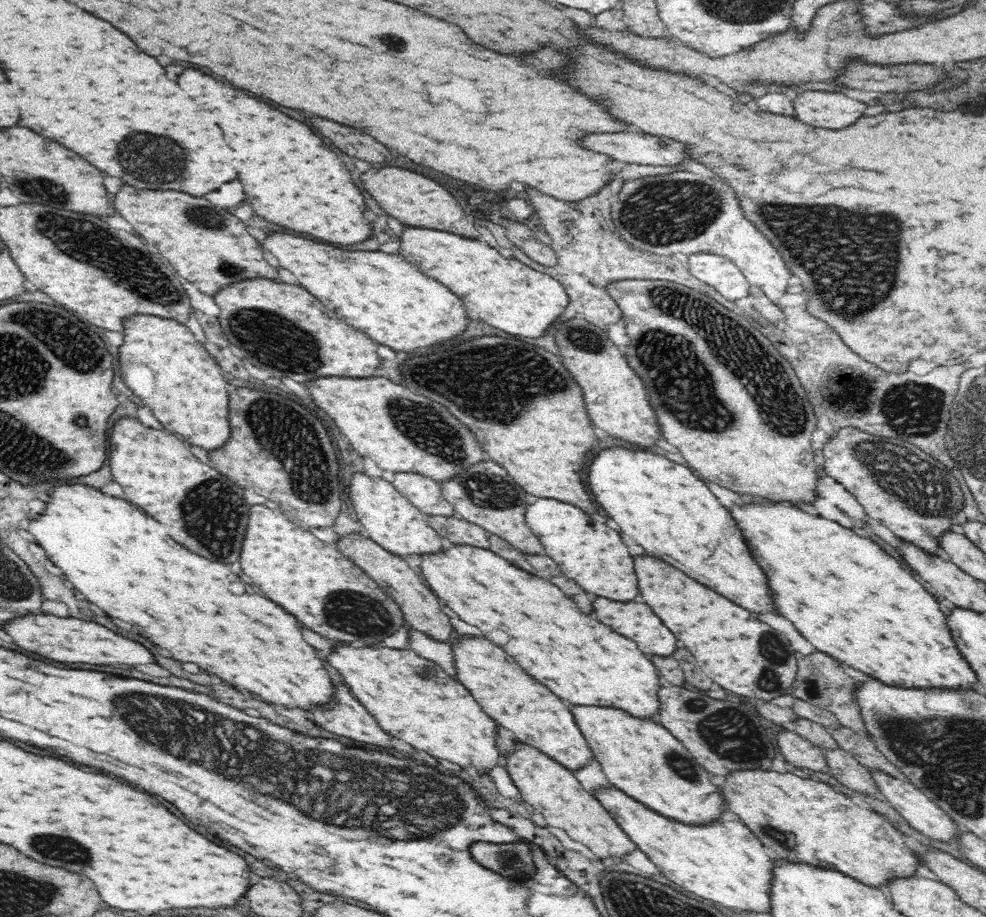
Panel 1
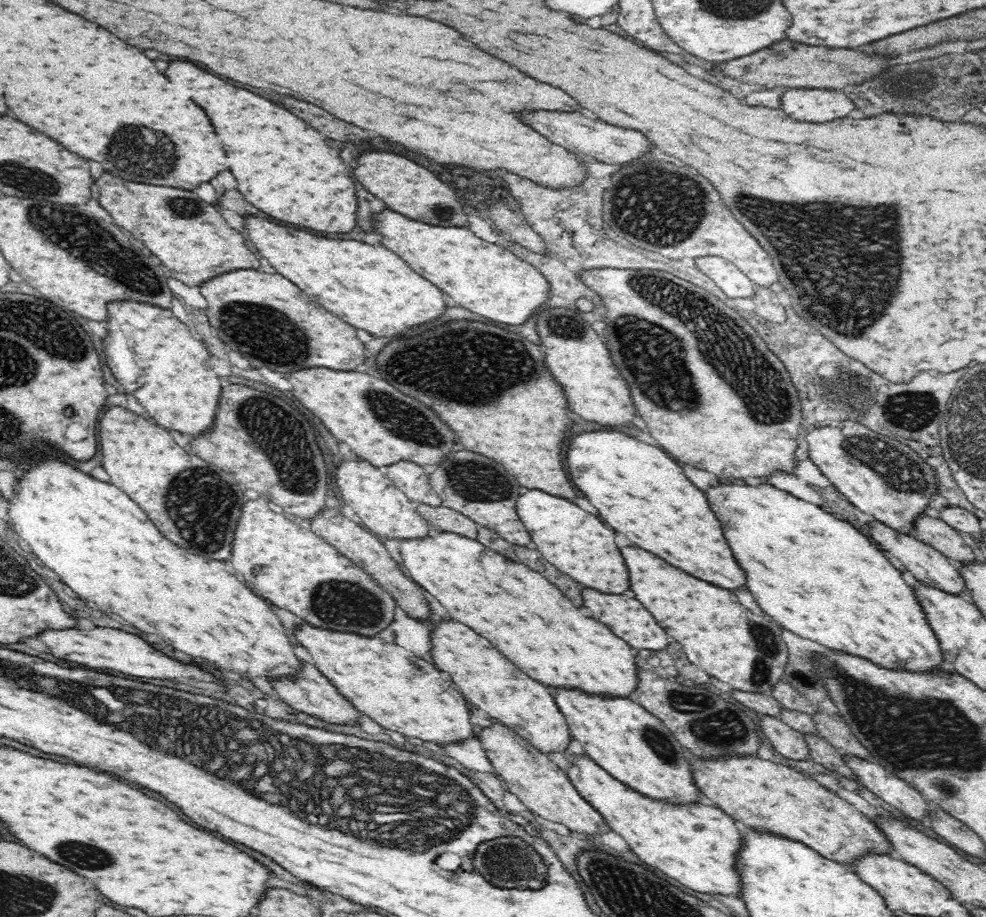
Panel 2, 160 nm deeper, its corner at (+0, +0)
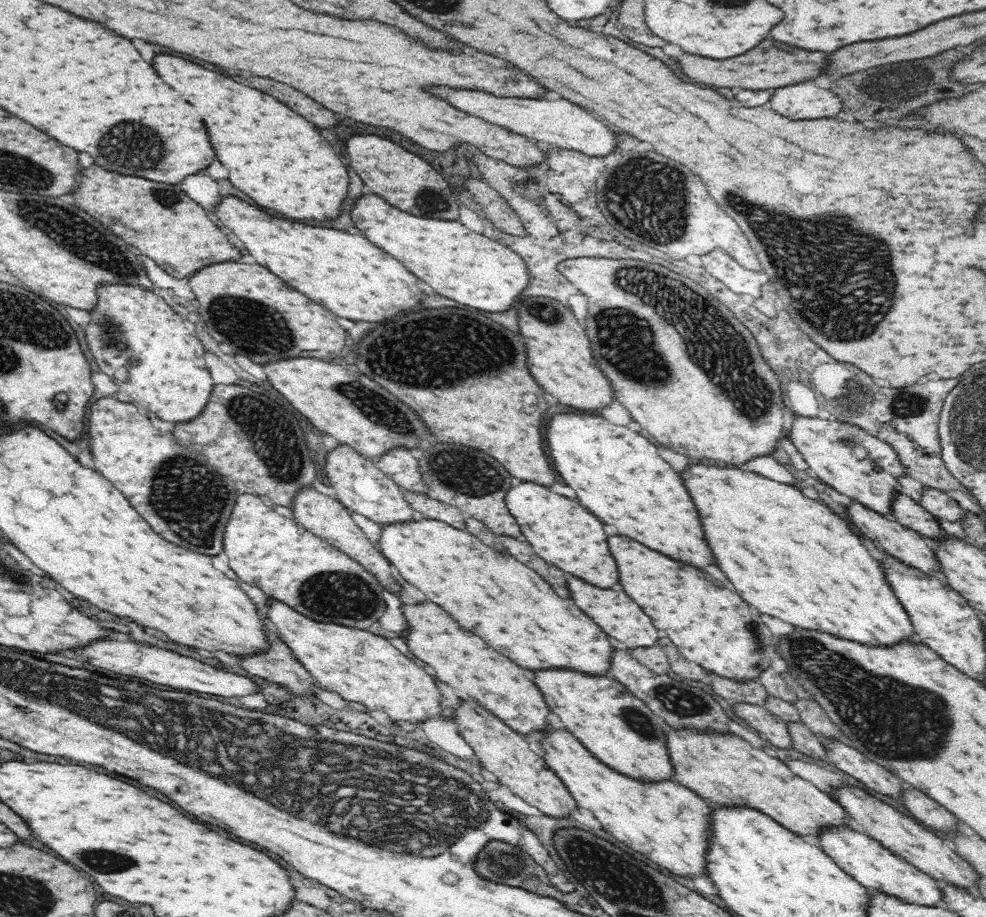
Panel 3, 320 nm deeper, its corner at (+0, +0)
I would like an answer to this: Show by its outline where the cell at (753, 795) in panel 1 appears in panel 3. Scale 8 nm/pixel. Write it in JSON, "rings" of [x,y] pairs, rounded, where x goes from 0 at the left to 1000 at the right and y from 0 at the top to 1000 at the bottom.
{"rings":[[[680,793],[675,802],[686,841],[684,851],[727,881],[768,883],[805,909],[826,916],[835,913],[840,905],[862,903],[864,899],[862,888],[848,870],[805,844],[791,828],[783,827],[777,819],[764,816],[745,800],[711,800],[703,796],[685,796]]]}

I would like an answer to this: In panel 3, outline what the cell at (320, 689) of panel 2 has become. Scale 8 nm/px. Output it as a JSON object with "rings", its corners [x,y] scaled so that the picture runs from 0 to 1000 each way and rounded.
{"rings":[[[272,689],[272,691],[276,709],[272,713],[243,718],[243,726],[266,742],[280,746],[293,759],[323,761],[323,757],[329,752],[329,748],[308,727],[308,723],[300,716],[292,702],[286,700],[280,690]]]}

